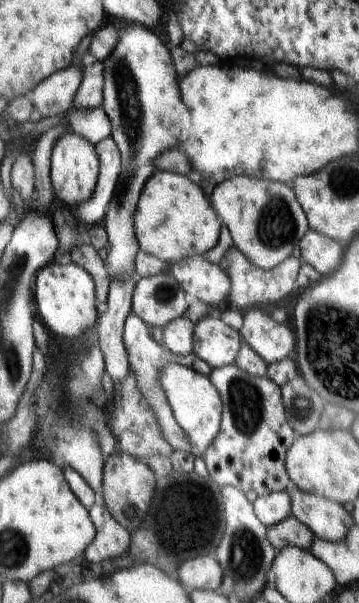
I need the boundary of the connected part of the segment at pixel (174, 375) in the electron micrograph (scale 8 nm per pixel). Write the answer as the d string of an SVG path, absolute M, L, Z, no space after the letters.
M166 362L159 371L160 385L173 411L177 424L186 432L191 444L191 454L202 457L220 429L222 402L219 393L208 376L199 374L191 366Z

